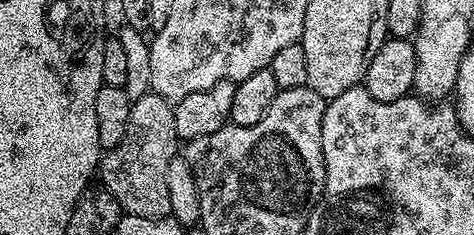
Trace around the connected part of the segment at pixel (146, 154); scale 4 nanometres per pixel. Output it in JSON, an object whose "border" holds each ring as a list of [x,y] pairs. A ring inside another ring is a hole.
{"border":[[[152,93],[144,95],[132,100],[123,141],[119,141],[117,147],[108,148],[101,156],[100,186],[115,197],[124,214],[168,219],[171,216],[171,200],[167,194],[167,165],[171,165],[178,155],[179,140],[175,133],[173,103]]]}

